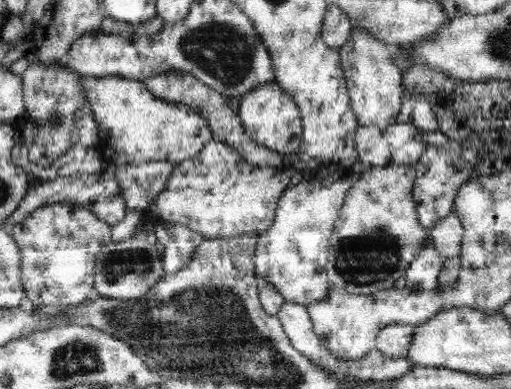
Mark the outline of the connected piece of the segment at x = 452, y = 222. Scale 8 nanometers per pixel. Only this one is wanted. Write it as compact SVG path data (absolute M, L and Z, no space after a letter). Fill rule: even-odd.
M451 213L442 218L428 232L433 246L443 261L461 255L464 228L458 215Z

